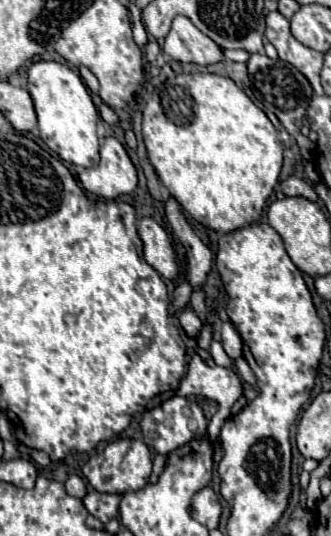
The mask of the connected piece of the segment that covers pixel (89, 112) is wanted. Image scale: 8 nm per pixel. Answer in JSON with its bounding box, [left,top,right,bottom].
[28,61,100,167]

